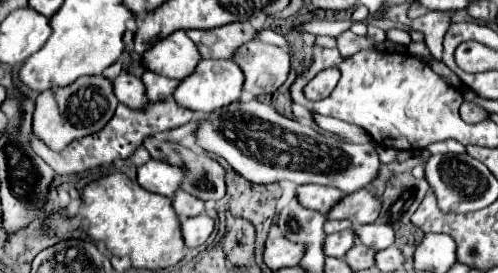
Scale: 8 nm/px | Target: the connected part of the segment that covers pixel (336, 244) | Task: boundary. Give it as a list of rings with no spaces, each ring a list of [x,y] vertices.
[[[347,229],[347,231],[341,231],[341,233],[327,235],[323,251],[325,251],[327,257],[343,257],[353,243],[355,243],[355,231]]]

